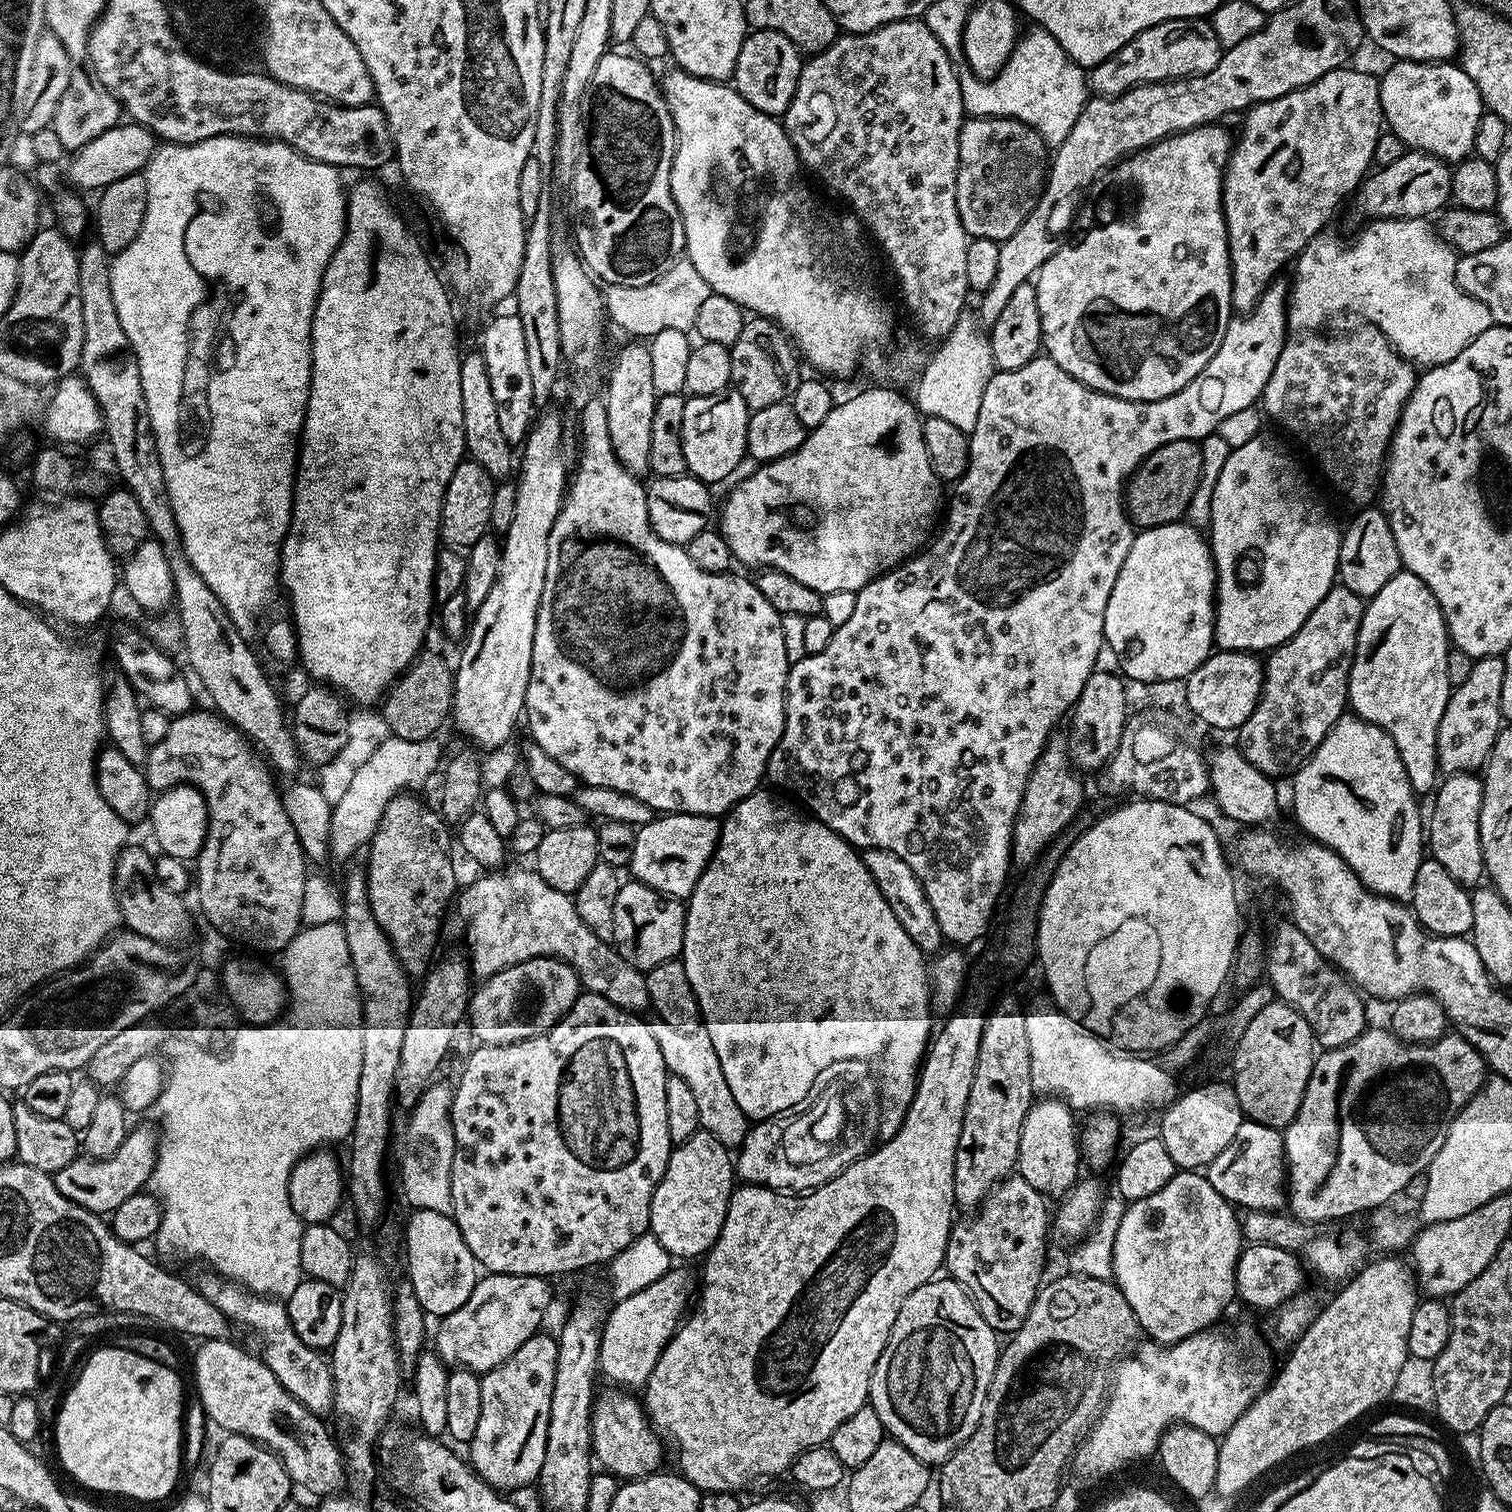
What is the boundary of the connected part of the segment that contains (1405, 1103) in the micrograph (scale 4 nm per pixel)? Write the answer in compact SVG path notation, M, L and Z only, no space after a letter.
M1369 1027L1354 1042L1341 1048L1321 1051L1312 1065L1310 1082L1306 1082L1306 1090L1302 1094L1302 1106L1298 1106L1298 1114L1282 1132L1286 1161L1286 1204L1291 1215L1298 1220L1307 1220L1310 1224L1320 1226L1323 1225L1323 1220L1344 1220L1347 1216L1356 1216L1359 1212L1380 1208L1396 1195L1399 1197L1406 1182L1409 1182L1414 1174L1428 1171L1434 1154L1438 1154L1438 1150L1442 1150L1442 1142L1446 1142L1446 1134L1452 1125L1452 1120L1475 1098L1485 1079L1486 1065L1480 1056L1480 1051L1459 1034L1445 1034L1439 1040L1433 1040L1431 1044L1409 1044L1393 1036L1391 1031L1384 1029L1383 1032L1380 1028Z

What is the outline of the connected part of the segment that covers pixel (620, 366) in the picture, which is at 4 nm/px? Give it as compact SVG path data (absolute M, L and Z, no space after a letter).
M628 342L616 356L608 374L608 396L603 397L606 418L610 426L610 442L616 457L627 472L644 474L649 471L650 426L654 418L654 406L658 393L654 390L654 377L650 366L650 350L647 343Z

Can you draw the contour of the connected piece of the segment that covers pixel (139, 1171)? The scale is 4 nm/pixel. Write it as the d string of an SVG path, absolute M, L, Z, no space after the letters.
M144 1124L141 1128L133 1127L122 1146L118 1146L118 1150L110 1154L110 1158L94 1160L81 1154L74 1162L70 1162L70 1166L62 1166L62 1170L52 1176L54 1186L58 1186L58 1194L97 1214L110 1214L118 1210L118 1206L122 1206L126 1198L138 1194L147 1185L156 1165L158 1132L149 1124Z

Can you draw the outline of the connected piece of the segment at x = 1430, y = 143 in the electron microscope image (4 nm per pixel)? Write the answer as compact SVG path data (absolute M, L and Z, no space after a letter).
M1396 60L1389 66L1388 73L1379 77L1379 82L1384 123L1402 140L1408 150L1425 152L1445 162L1459 162L1473 151L1474 134L1478 131L1478 122L1486 109L1478 94L1478 86L1470 82L1459 63Z

